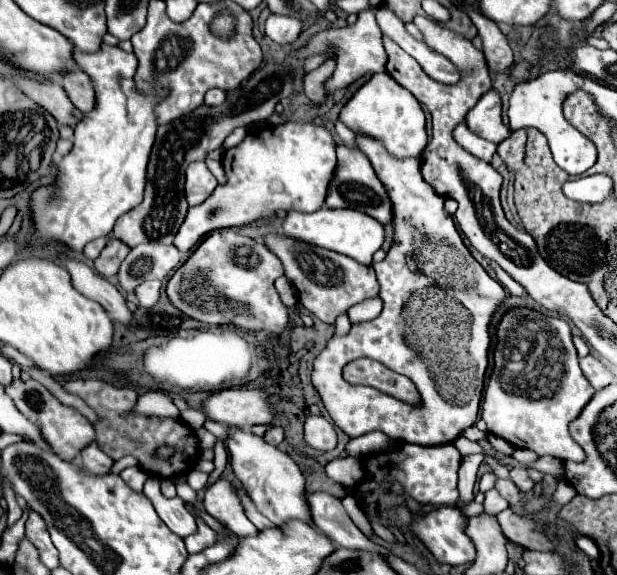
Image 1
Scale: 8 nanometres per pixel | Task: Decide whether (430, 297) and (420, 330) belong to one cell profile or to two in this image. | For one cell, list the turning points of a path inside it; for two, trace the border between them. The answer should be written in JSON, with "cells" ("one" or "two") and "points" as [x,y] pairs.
{"cells":"one","points":[[421,313]]}

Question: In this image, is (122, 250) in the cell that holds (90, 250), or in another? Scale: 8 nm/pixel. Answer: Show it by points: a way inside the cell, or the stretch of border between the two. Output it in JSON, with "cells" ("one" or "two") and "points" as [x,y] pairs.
{"cells":"two","points":[[91,263],[96,258],[98,258],[100,252],[102,252],[102,250],[106,247],[109,237]]}

